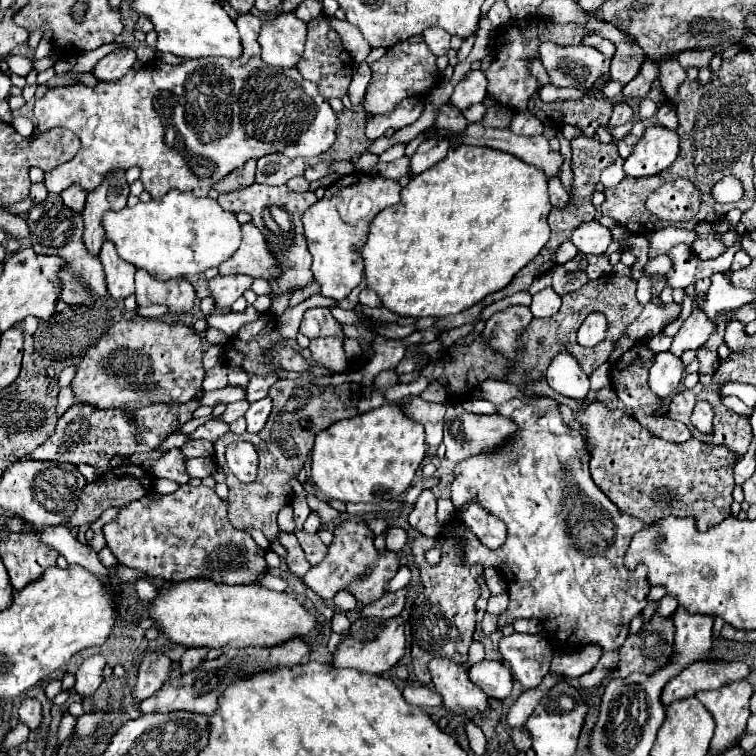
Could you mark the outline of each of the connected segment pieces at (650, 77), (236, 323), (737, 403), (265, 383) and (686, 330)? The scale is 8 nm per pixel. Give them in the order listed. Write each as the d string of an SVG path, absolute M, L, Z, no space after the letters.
M647 60L647 62L641 66L639 74L637 74L629 84L623 86L619 100L643 100L643 98L647 96L647 92L651 90L653 82L657 80L657 74L659 74L657 64L651 62L651 60Z
M248 306L242 313L229 311L226 314L209 315L206 317L206 322L208 327L217 328L229 338L233 338L237 336L243 325L257 320L259 315L259 312L253 306Z
M734 395L722 396L722 403L731 411L742 415L751 416L753 408L746 406L739 398Z
M273 372L269 376L259 376L259 374L253 374L249 378L249 384L247 384L247 400L249 402L255 402L255 400L261 400L267 396L269 388L279 380L279 376Z
M693 308L693 314L683 322L679 330L679 336L673 338L669 352L673 352L673 356L681 356L687 350L697 350L707 342L713 330L715 330L715 324L709 324L707 316L697 308Z

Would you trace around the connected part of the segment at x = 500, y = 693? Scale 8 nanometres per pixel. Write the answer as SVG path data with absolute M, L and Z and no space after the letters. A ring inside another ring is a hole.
M481 660L469 668L469 678L489 698L507 698L511 692L511 670L497 660Z

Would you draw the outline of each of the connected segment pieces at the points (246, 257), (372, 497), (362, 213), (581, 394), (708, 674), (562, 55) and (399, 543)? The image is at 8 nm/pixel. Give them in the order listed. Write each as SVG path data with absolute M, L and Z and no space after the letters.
M253 222L241 224L241 246L219 266L219 274L249 274L265 280L277 276L275 258L271 258L269 246Z
M393 404L341 420L315 438L311 450L311 480L325 496L349 502L385 502L397 500L411 484L425 458L423 426L409 422Z
M353 172L345 176L345 182L333 182L325 190L325 196L303 214L307 248L313 256L311 272L319 282L323 296L343 300L355 286L359 286L363 280L363 262L359 250L365 242L369 222L377 212L401 200L401 188L403 186L397 180L379 174Z
M561 350L557 352L557 356L553 356L545 376L547 376L549 386L563 396L585 398L589 392L587 374L579 368L577 360L567 350Z
M699 660L685 668L663 688L663 704L671 704L681 698L695 696L699 690L717 690L723 684L743 680L749 674L745 662L727 662L727 660Z
M543 42L539 46L539 60L543 62L549 82L553 86L567 88L591 88L599 76L605 78L597 90L609 82L611 58L589 46L559 46L555 42Z
M400 527L389 528L386 532L386 549L399 552L406 545L408 540L406 531Z

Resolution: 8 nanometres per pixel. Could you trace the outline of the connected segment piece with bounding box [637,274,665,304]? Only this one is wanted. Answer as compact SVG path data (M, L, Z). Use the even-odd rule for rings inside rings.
M647 274L643 278L637 280L637 300L641 300L641 304L647 304L651 300L651 288L653 288L653 282L657 280L663 280L665 276L663 274Z

